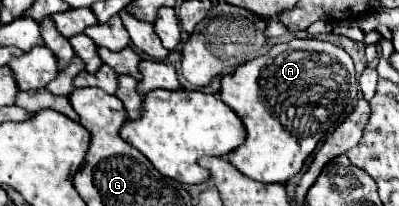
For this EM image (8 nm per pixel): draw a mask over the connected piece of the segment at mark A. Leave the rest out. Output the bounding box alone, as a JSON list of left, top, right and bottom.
[220,39,358,183]

